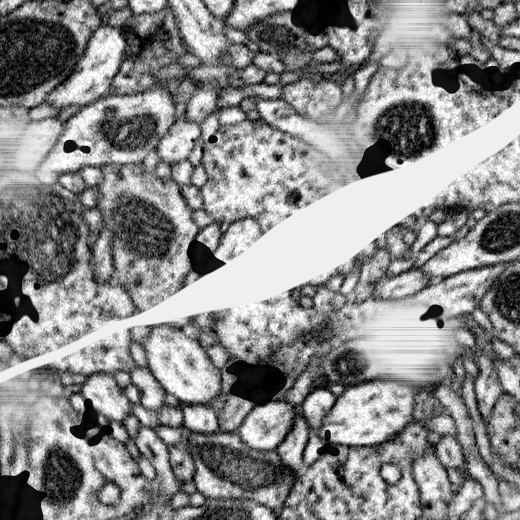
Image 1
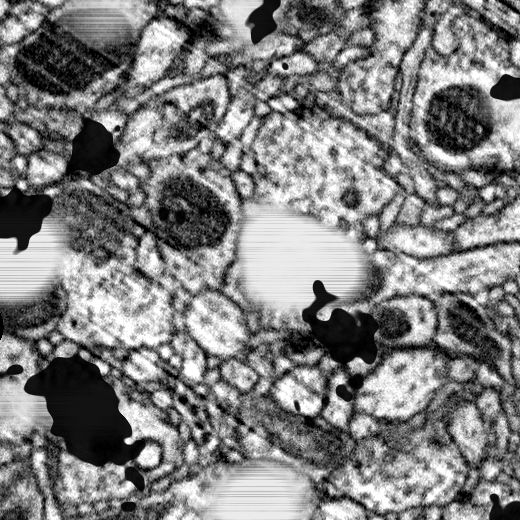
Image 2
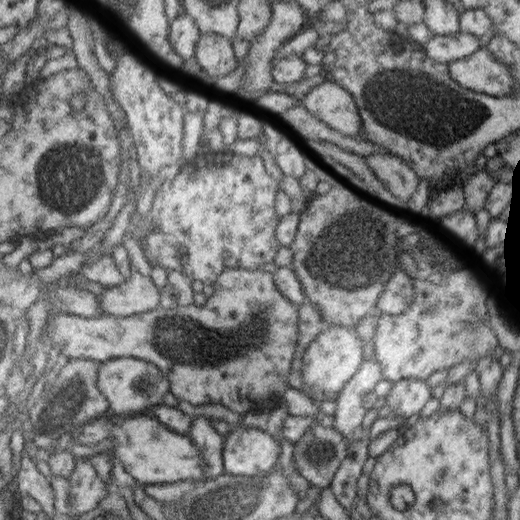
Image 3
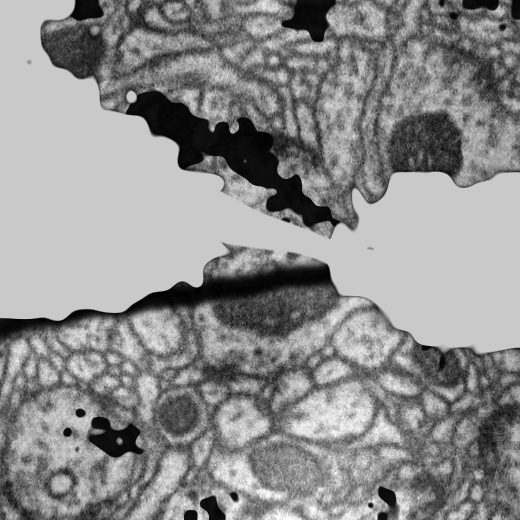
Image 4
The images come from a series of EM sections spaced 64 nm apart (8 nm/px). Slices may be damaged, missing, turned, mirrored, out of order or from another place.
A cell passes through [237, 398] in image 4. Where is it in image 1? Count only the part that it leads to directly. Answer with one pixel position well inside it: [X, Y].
[266, 426]

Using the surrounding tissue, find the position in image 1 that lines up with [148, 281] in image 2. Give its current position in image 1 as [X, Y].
[101, 298]

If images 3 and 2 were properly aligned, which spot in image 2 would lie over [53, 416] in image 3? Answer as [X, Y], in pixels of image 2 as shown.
[494, 348]

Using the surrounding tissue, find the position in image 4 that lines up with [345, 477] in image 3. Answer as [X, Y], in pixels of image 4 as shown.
[151, 442]

